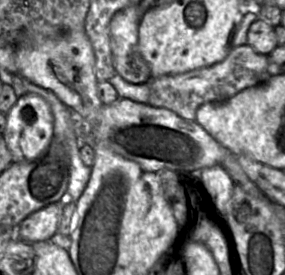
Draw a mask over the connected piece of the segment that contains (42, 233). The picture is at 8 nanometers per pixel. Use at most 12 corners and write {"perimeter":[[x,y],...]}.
{"perimeter":[[63,202],[26,217],[16,236],[26,242],[50,240],[58,232]]}

